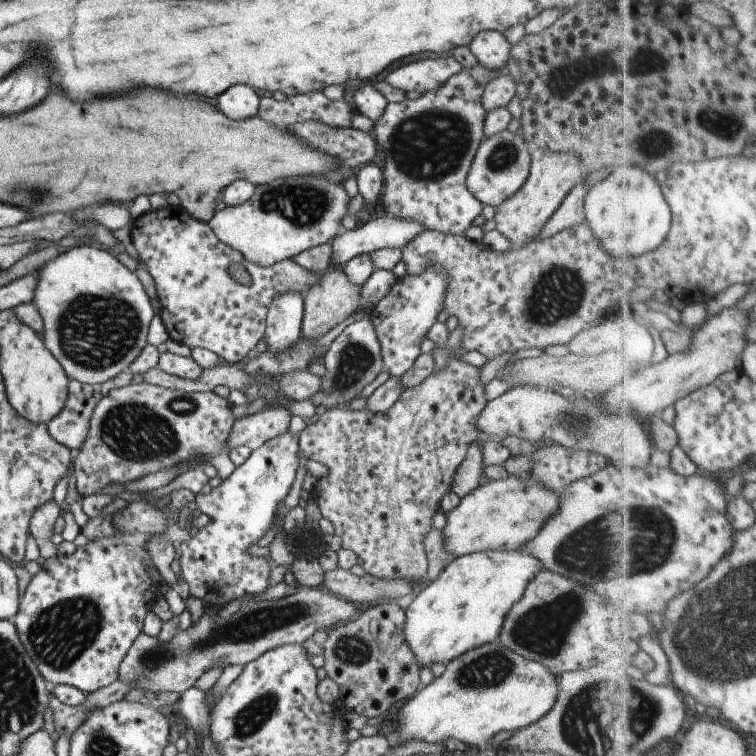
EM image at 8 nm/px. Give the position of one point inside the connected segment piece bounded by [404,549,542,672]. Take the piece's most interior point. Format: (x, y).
(465, 607)

